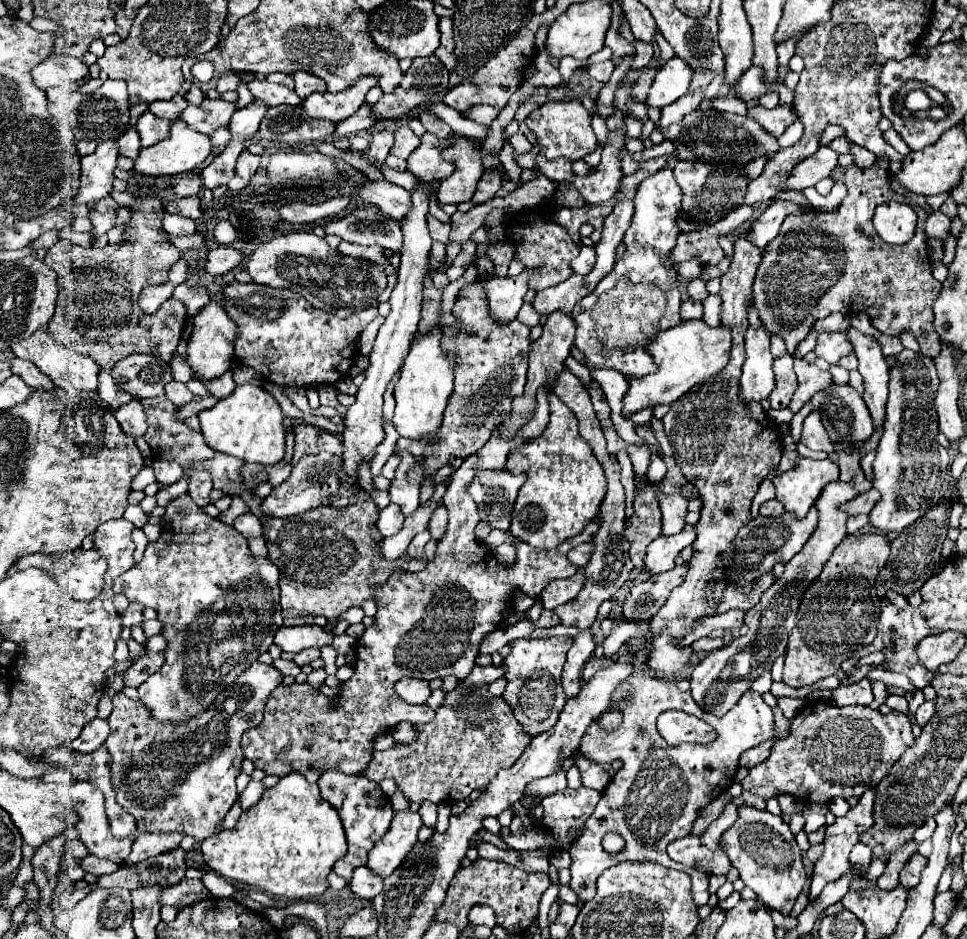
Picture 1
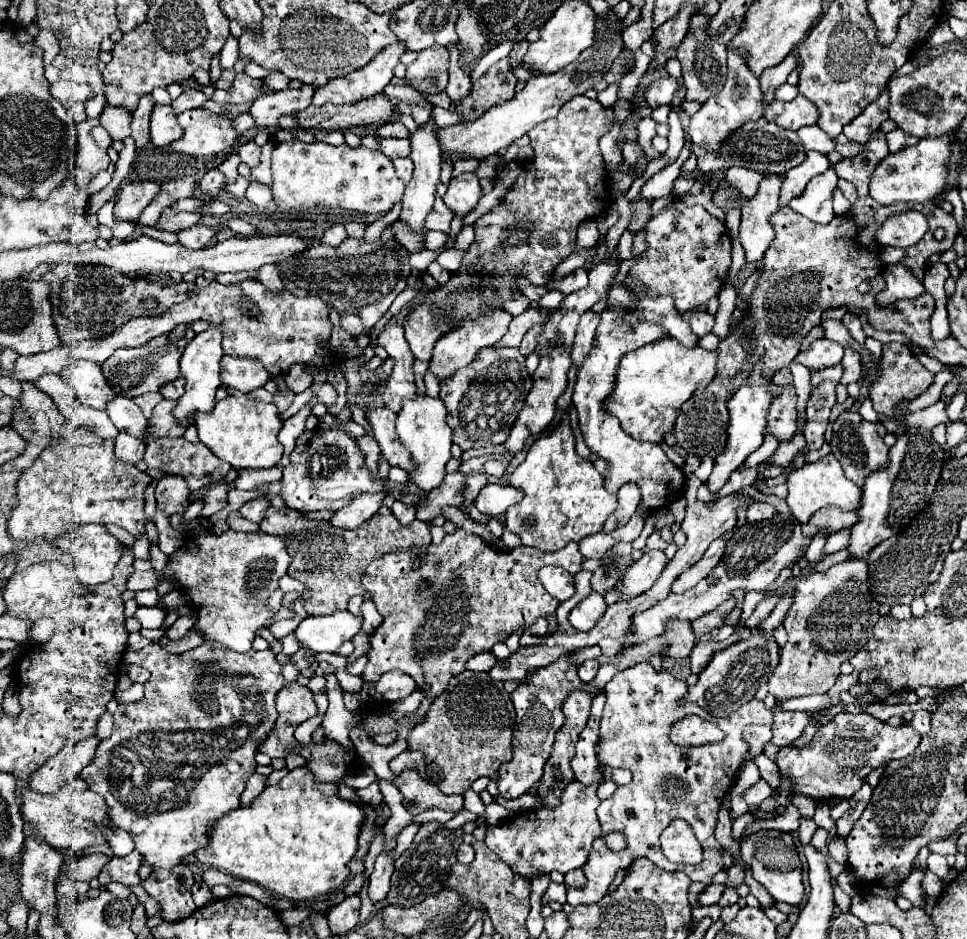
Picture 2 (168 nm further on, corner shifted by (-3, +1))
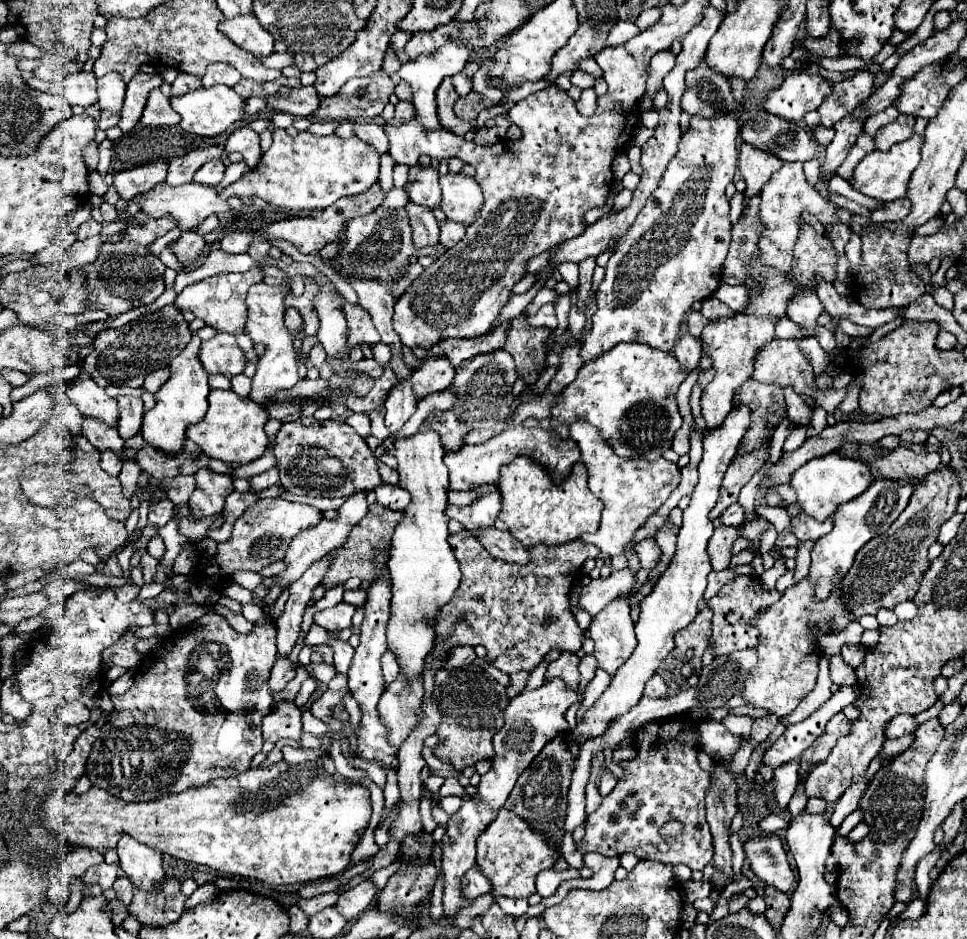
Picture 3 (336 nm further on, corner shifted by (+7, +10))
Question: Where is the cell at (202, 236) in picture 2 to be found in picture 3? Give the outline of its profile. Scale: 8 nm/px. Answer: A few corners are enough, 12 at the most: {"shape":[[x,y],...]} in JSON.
{"shape":[[183,232],[173,248],[185,272],[205,252],[205,240],[197,232]]}

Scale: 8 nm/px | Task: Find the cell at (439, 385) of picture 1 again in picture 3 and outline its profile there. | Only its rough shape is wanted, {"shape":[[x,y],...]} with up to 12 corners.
{"shape":[[433,430],[397,440],[411,494],[391,542],[387,648],[423,672],[461,570]]}

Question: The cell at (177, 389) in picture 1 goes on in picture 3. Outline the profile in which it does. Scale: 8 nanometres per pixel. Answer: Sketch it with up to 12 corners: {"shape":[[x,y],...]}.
{"shape":[[169,368],[153,370],[145,378],[143,388],[155,392],[167,382]]}

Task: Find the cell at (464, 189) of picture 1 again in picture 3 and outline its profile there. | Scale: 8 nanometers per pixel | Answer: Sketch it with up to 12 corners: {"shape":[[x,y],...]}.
{"shape":[[441,176],[441,210],[463,226],[483,206],[479,184],[469,176]]}

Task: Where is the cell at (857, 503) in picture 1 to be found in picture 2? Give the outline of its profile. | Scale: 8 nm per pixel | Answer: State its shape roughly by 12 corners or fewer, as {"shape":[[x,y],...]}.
{"shape":[[819,509],[803,531],[831,533],[857,523],[857,511]]}

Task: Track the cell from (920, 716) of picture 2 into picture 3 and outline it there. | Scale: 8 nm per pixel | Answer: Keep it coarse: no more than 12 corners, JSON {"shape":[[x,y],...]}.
{"shape":[[901,714],[887,724],[889,740],[915,732],[915,718]]}

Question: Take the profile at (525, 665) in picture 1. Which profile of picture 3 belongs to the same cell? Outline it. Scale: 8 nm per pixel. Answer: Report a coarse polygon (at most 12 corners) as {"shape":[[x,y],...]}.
{"shape":[[559,678],[517,694],[493,736],[493,766],[447,822],[443,916],[471,898],[461,878],[477,836],[517,778],[565,734],[579,700]]}

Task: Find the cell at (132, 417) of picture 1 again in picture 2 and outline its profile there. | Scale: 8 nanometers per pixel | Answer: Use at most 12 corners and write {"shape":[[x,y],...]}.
{"shape":[[127,431],[115,437],[115,455],[137,463],[145,455],[145,441]]}

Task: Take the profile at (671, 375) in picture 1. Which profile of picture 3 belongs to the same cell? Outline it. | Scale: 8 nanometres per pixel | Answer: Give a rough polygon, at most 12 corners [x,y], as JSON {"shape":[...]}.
{"shape":[[621,342],[551,402],[621,458],[657,460],[683,418],[673,352]]}

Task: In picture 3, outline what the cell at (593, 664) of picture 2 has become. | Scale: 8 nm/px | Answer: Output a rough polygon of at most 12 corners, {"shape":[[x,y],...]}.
{"shape":[[561,654],[549,664],[545,680],[561,678],[565,686],[579,686],[579,658]]}

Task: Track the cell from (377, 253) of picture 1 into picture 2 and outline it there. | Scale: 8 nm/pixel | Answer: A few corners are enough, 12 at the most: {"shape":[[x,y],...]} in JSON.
{"shape":[[401,203],[389,211],[389,215],[377,219],[367,227],[363,241],[369,243],[381,237],[387,223],[397,219]]}

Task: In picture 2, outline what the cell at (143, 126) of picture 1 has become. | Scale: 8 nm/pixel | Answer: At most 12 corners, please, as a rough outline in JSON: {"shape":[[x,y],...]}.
{"shape":[[155,105],[151,143],[165,147],[181,137],[171,107]]}

